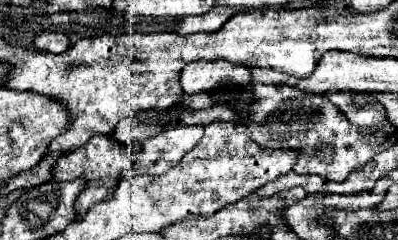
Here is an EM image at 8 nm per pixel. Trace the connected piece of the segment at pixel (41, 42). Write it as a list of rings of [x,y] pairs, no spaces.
[[[43,30],[43,32],[37,32],[37,34],[35,34],[33,44],[35,44],[35,48],[39,48],[39,50],[47,50],[47,52],[61,54],[61,52],[65,52],[65,50],[69,48],[69,38],[67,38],[67,34],[63,34],[63,32]]]

